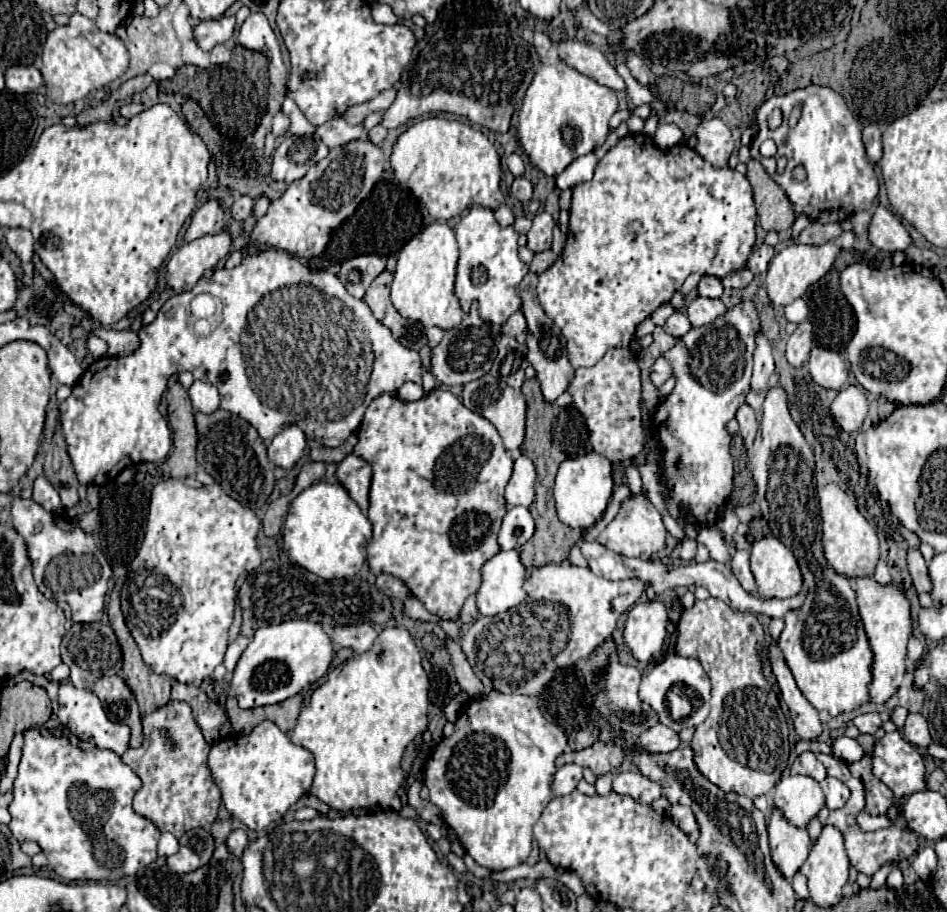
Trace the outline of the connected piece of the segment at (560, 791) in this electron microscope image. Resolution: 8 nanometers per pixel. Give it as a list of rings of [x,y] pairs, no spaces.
[[[563,765],[561,769],[557,769],[555,777],[553,777],[553,795],[561,797],[561,795],[569,795],[571,791],[575,791],[575,785],[583,779],[581,777],[581,767],[579,765]]]

